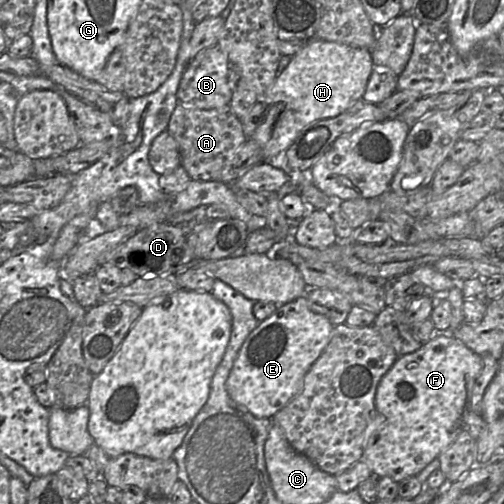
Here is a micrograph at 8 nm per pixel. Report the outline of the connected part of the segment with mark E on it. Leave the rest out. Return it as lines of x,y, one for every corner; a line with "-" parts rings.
305,296
278,305
275,313
249,334
227,379
234,401
258,418
273,418
303,387
305,377
329,343
334,325
309,309

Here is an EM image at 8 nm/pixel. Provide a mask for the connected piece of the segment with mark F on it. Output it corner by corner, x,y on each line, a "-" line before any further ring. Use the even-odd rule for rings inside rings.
437,332
417,351
399,356
378,384
376,414
366,432
363,459
372,472
379,477
389,476
400,482
418,475
437,458
465,428
474,385
482,369
483,360
480,355
451,332

